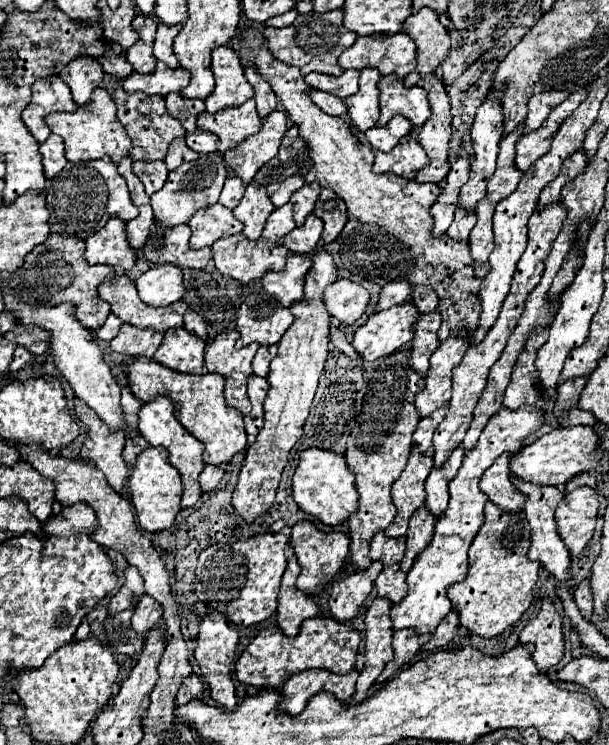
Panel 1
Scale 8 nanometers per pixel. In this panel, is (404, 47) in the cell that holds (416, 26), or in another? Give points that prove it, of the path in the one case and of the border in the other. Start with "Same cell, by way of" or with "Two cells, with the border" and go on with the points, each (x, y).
Two cells, with the border (402, 31), (405, 32), (407, 35), (410, 35), (411, 39), (414, 39), (414, 42), (418, 47), (416, 69), (414, 71), (411, 71), (404, 79)

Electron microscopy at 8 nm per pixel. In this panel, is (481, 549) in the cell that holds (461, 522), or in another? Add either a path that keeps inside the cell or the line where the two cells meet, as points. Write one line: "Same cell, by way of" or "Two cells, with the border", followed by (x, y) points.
Two cells, with the border (459, 582), (467, 576), (469, 570), (468, 550), (474, 541), (474, 536), (476, 536), (480, 526), (484, 523), (484, 508), (489, 501)

